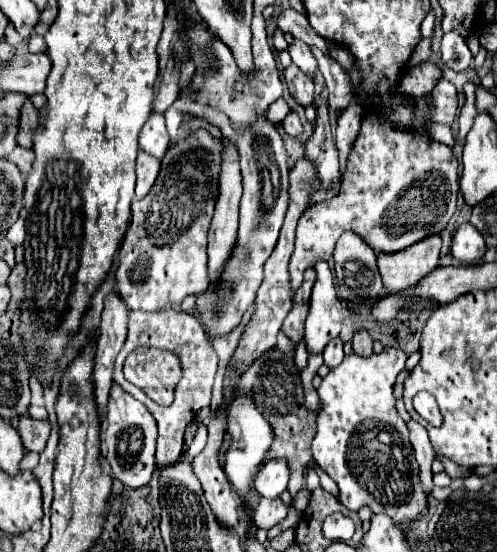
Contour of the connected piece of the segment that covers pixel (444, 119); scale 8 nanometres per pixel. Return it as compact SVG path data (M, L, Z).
M441 79L435 89L431 91L431 97L433 97L433 113L431 113L431 119L435 123L445 123L445 125L453 125L455 121L455 113L457 113L457 107L459 107L459 99L457 99L457 89L451 81L447 79Z

